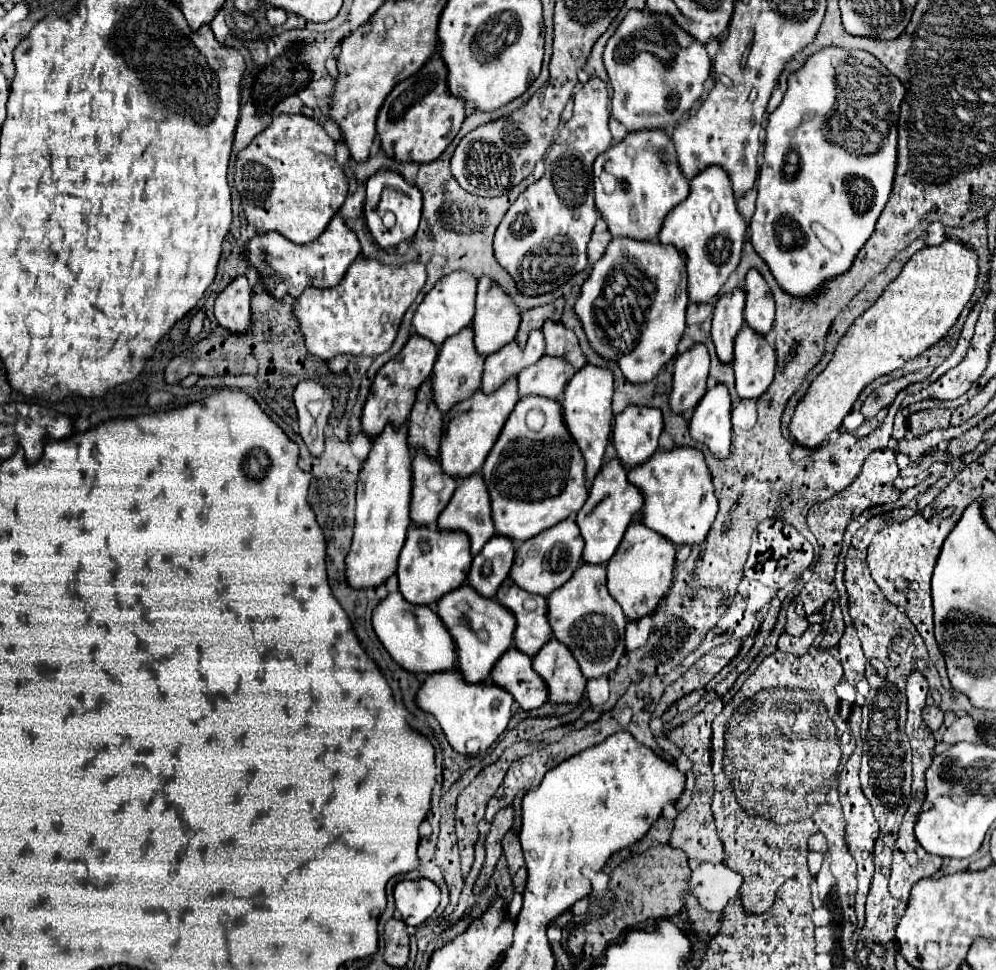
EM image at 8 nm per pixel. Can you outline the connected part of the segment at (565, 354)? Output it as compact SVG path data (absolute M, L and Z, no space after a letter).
M545 322L543 334L547 344L545 354L565 358L575 368L575 372L587 364L585 356L581 354L581 348L577 346L577 336L571 330L565 330L565 326L555 322Z

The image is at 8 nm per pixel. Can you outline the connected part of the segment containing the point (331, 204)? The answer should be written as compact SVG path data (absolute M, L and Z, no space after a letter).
M277 114L271 118L271 124L237 154L235 188L241 196L245 216L249 224L257 228L257 234L275 230L295 244L307 244L313 242L337 214L347 198L349 184L341 166L335 162L335 142L329 138L321 124L303 114Z

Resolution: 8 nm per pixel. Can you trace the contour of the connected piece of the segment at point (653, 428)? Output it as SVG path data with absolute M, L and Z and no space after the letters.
M627 406L615 416L613 446L625 468L647 462L659 448L663 416L657 408Z

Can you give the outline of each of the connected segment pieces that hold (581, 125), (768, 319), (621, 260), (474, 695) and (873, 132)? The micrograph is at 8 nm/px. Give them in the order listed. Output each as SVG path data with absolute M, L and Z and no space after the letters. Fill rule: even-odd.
M591 78L581 94L573 96L575 108L573 118L565 122L559 130L559 140L553 144L551 152L545 156L545 174L541 180L533 182L507 210L497 232L495 232L495 258L509 272L509 276L517 282L517 290L525 296L549 294L565 284L571 276L587 268L587 242L591 238L597 208L593 202L593 162L599 154L611 148L611 132L609 132L609 92L607 84L599 78Z
M749 270L747 284L745 284L745 324L755 330L761 336L767 336L767 332L773 326L773 314L775 314L775 302L771 296L771 290L763 276L757 270Z
M613 238L605 258L595 262L591 276L585 280L575 302L575 314L591 348L601 358L617 362L627 382L645 384L677 356L687 304L685 260L673 246Z
M457 670L427 676L417 692L415 702L423 712L437 718L451 748L461 756L485 752L505 732L513 706L513 698L509 698L505 690L497 690L497 686L491 686L491 682L469 686L457 678Z
M819 50L817 54L813 54L805 66L789 76L789 88L783 96L781 106L769 116L769 126L767 126L767 140L765 140L765 154L763 154L763 166L759 172L759 186L757 186L757 210L751 218L751 244L755 248L755 252L763 258L763 262L769 266L771 274L775 276L777 284L791 296L795 298L815 298L821 294L823 284L845 274L851 266L853 260L857 258L859 250L865 246L865 242L871 238L877 218L883 212L889 194L893 190L893 178L895 178L895 166L897 166L897 120L899 120L899 106L901 100L905 96L905 88L901 86L901 82L889 74L889 70L885 70L885 66L881 66L877 62L877 58L873 58L869 52L847 52L847 50ZM795 154L797 156L797 170L787 170L787 156ZM813 224L821 224L827 232L835 234L835 250L829 250L813 232Z

